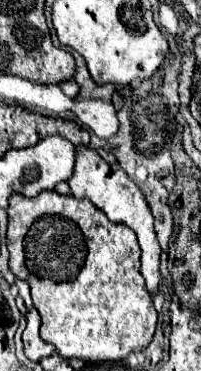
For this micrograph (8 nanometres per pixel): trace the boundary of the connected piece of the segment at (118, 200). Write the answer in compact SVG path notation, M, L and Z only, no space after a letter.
M77 147L75 151L77 151L75 171L67 179L73 195L75 197L87 197L99 211L103 211L107 215L109 221L129 225L129 229L135 231L135 235L141 241L141 273L145 277L147 289L151 293L155 293L157 287L159 287L159 255L161 255L161 247L157 243L157 235L155 235L155 229L153 229L153 215L151 215L151 209L149 209L147 201L145 201L145 195L141 193L141 189L127 177L127 173L117 163L109 165L107 161L103 161L97 155L97 151L93 151L89 147Z

